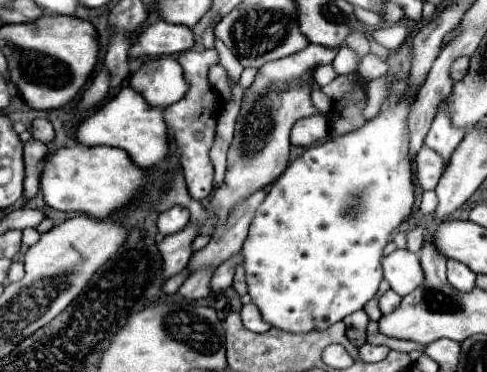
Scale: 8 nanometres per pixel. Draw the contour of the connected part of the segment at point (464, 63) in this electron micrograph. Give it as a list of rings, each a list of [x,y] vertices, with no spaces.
[[[469,56],[457,58],[455,64],[453,64],[453,68],[451,68],[451,76],[453,76],[453,80],[461,80],[461,76],[465,76],[467,68],[469,68]]]

